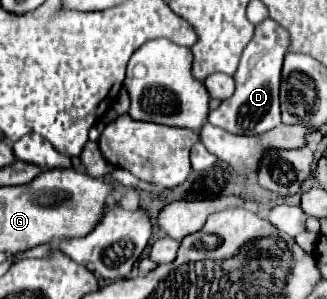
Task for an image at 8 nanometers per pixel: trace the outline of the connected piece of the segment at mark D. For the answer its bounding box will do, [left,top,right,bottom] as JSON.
[207,17,289,135]

